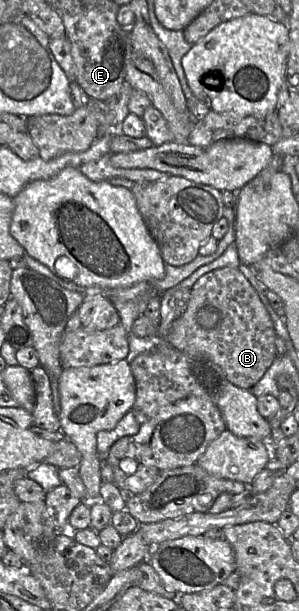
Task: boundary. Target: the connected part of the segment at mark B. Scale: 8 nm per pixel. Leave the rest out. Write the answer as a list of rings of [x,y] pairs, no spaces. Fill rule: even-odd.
[[[223,267],[202,275],[191,287],[185,312],[174,322],[166,341],[181,352],[203,356],[218,365],[233,385],[250,390],[277,356],[277,335],[268,310],[238,268]]]

